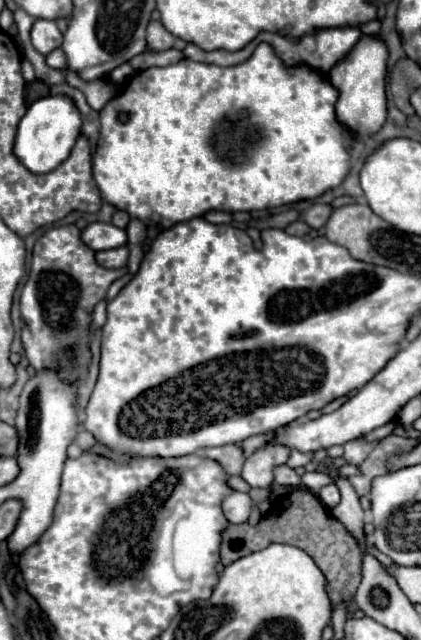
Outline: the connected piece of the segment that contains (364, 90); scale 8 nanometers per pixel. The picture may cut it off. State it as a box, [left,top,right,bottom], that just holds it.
[328,35,386,137]

